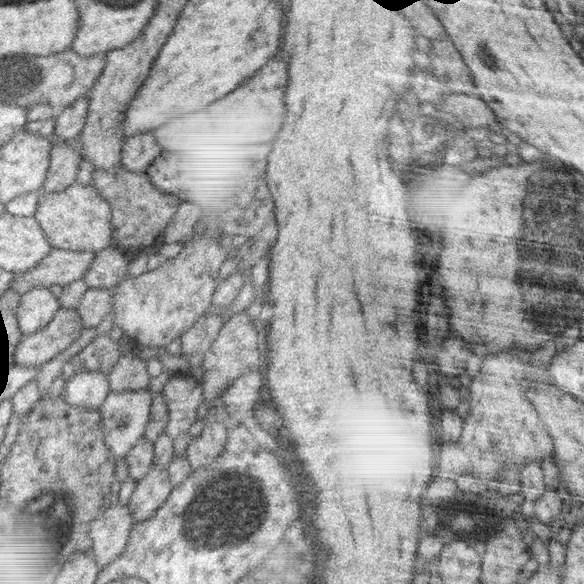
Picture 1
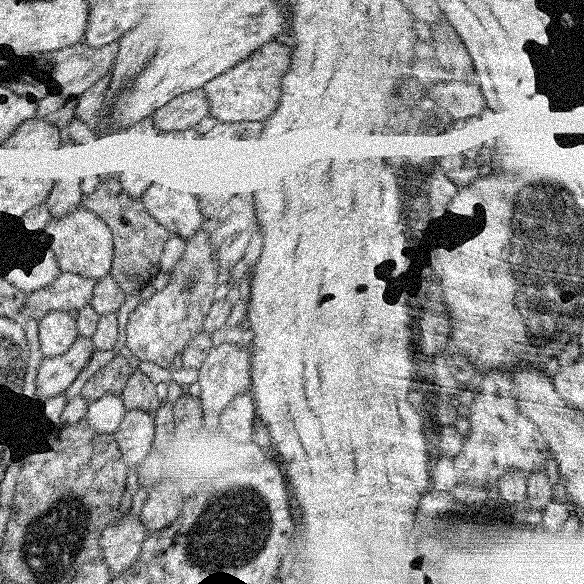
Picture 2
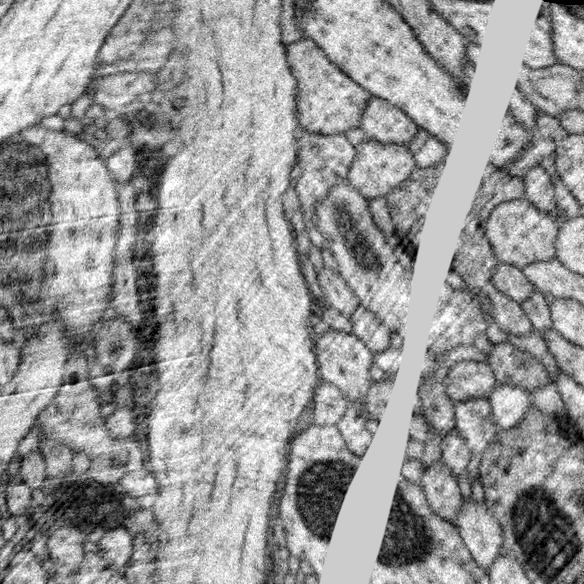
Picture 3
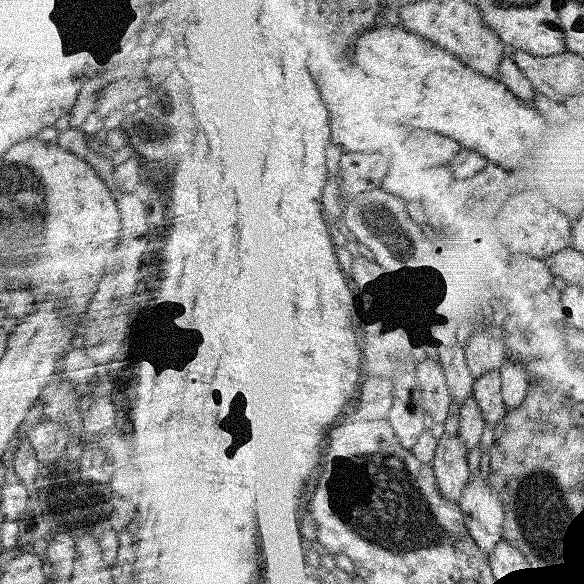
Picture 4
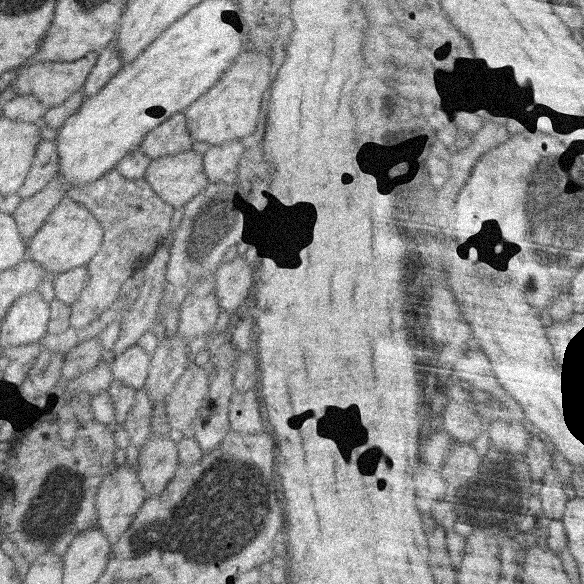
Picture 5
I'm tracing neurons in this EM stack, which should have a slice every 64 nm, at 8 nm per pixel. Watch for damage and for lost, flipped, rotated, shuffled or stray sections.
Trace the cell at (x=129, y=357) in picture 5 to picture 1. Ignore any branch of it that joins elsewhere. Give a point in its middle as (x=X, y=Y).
(x=131, y=372)

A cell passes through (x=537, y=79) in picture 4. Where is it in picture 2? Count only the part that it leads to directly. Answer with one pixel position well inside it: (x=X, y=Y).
(x=72, y=71)

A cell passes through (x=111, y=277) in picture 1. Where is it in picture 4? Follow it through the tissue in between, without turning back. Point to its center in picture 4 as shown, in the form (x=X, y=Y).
(x=531, y=272)

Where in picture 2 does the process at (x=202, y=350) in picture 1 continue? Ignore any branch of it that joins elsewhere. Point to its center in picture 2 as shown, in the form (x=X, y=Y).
(x=196, y=354)

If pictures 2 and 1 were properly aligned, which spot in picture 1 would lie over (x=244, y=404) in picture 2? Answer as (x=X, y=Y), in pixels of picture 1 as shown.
(x=250, y=386)

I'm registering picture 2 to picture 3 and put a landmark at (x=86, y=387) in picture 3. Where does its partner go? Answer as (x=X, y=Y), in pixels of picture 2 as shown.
(x=486, y=401)

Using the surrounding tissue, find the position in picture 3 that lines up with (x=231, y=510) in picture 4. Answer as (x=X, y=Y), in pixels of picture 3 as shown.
(x=251, y=513)

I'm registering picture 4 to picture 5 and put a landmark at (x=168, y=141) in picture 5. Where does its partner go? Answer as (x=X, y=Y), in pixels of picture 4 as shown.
(x=431, y=153)

